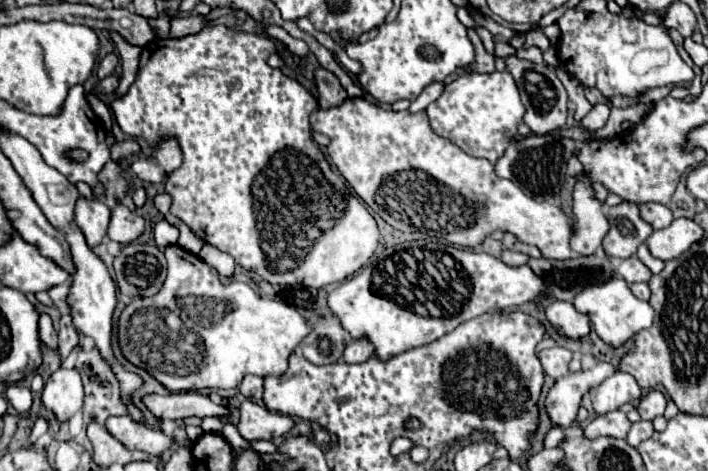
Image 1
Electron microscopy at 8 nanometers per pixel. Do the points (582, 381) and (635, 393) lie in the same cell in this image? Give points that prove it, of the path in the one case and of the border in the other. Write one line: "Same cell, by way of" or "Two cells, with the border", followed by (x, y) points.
Two cells, with the border (591, 392), (603, 380), (612, 376), (617, 368)

